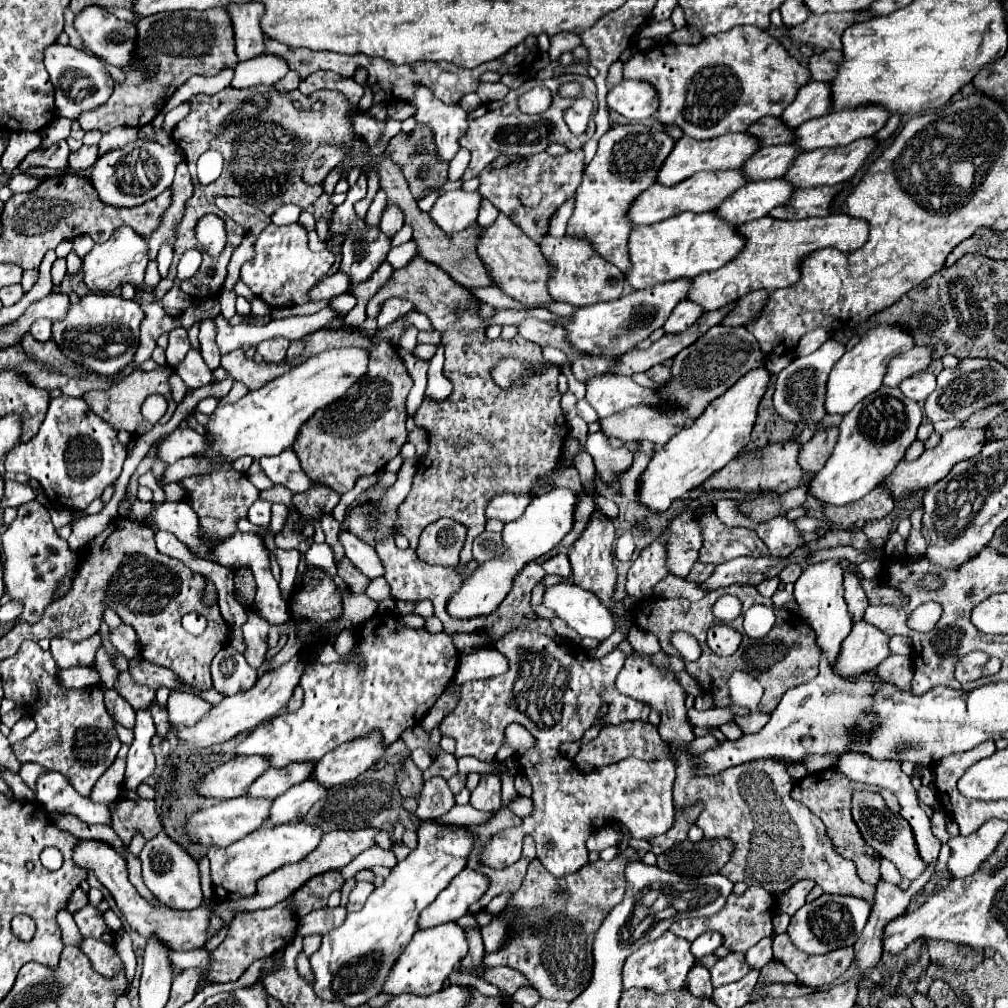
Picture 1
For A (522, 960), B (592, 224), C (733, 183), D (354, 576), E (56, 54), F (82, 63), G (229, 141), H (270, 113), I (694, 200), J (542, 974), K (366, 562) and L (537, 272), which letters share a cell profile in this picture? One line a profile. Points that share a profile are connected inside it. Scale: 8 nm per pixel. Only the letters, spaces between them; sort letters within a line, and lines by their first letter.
A J
B
C I
D
E F
G H
K
L

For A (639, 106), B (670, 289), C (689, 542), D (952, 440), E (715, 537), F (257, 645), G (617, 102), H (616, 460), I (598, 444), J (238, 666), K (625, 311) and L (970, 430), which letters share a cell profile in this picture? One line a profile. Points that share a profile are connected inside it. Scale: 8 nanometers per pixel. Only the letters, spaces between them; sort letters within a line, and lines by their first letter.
A G
B K
C
D L
E
F
H I
J

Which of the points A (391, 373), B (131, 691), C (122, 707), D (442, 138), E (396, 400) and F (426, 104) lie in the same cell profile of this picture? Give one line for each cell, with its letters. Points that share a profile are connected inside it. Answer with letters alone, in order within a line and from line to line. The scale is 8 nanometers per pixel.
A E
B
C
D F

